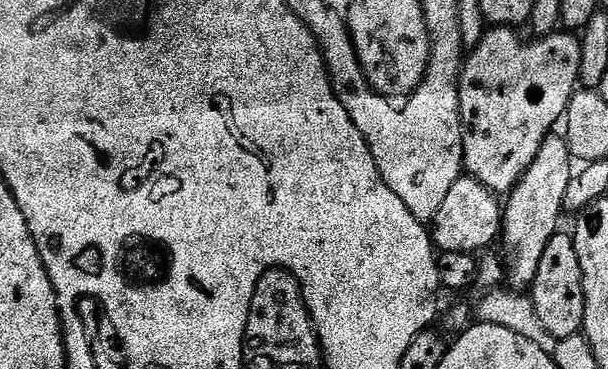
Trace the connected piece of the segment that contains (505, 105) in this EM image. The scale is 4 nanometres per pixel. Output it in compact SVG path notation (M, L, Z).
M494 26L479 44L469 49L459 78L460 115L462 116L462 163L465 171L495 194L508 194L514 189L528 166L536 158L547 134L555 131L554 123L565 117L566 107L580 81L582 45L577 35L566 30L542 34L538 40L518 40L513 27Z

